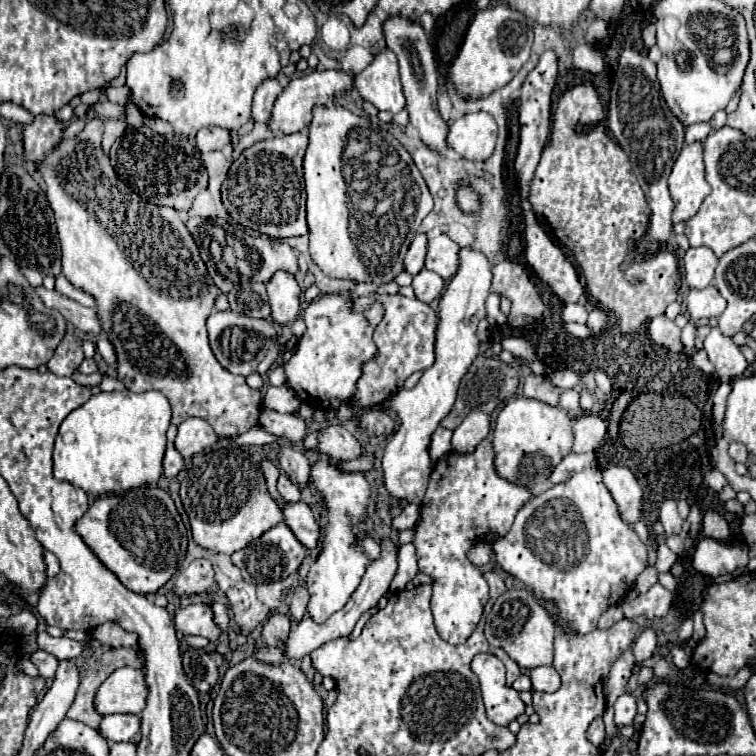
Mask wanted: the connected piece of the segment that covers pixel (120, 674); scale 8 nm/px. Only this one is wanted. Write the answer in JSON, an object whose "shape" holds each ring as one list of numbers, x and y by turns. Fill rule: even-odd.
{"shape":[[124,666,114,670,98,688,94,696,94,710,100,716,108,714,140,714,146,706,148,688,144,674,136,668]]}

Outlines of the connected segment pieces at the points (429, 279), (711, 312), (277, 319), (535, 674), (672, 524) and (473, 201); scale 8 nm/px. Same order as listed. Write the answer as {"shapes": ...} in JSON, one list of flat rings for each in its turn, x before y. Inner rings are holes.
{"shapes":[[[422,270,420,274,414,276,414,282,412,282,412,288,416,292,416,298,430,304,434,298,438,298,444,290,444,280,436,274,436,272,430,272,430,270]],[[708,286,704,290,690,290,686,304,690,318,694,322,700,318,716,318,726,308,726,300,720,296,720,292,714,286]],[[276,272,266,286,268,286,272,322,276,326,292,322,300,310,300,286,296,278,286,272]],[[538,666,530,670,532,688,540,692,554,692,560,688,560,676,552,666]],[[666,500,662,504,662,526,666,530,666,534,680,534,684,520,680,518,678,510,676,510,676,500]],[[464,182,460,184,460,190,458,190,458,196,456,196,456,202,462,210,466,212,476,212,478,210,478,196,472,192,470,186,466,186]]]}

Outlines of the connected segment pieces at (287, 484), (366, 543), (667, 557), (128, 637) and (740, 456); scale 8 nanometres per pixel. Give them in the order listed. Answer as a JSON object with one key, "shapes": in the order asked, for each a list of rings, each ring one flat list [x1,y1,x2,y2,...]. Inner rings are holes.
{"shapes":[[[284,474,278,478,278,492,286,502,300,502,300,488]],[[360,534,360,536,362,536,362,548,366,550,368,558,370,560,378,560,380,558,380,546,370,536,364,536,364,534]],[[665,543,658,546,656,568,660,573,670,572,677,559,678,556,674,554]],[[106,622,106,624,100,624,92,636,96,640,100,640,104,646,110,646,110,648,118,648,118,646,136,646,138,642,138,634,134,632,126,632,122,628,118,628,118,624,114,622]],[[730,442,728,454,734,458,734,462,746,462,746,458,748,458,746,446,744,446,744,444,740,444,740,442]]]}

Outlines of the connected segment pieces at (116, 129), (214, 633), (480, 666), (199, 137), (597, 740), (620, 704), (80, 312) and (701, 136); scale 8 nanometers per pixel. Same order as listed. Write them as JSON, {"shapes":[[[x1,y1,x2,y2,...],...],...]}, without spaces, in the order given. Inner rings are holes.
{"shapes":[[[106,120,106,130,104,130,104,140,102,140,102,148,108,152,110,146,114,144,114,140,128,128,128,124,124,120]],[[206,604,176,608,174,626,182,636,204,636,208,640,216,640,220,636,220,630,212,620,212,608]],[[478,654,472,660,472,672,480,680,488,718,500,726,508,726,524,712,524,702,514,688,506,688,504,666,494,654]],[[208,126,202,128,196,134,196,144,200,152,210,152,210,150,220,150,222,146,226,146,230,142,230,132,218,126]],[[596,718,590,728,588,728,588,740,594,744,594,746,600,746,602,740,604,740,604,724,600,718]],[[622,694,616,702,614,702,614,722,618,724,618,728,622,726,630,726,634,722,636,716,636,700,632,694]],[[40,286,36,290,38,290,38,296,42,298,42,302,48,308,58,310,76,330,80,330,80,332,84,332,88,336,100,336,102,334,102,322,98,320,96,310,84,308,78,302,62,296,56,290,46,290,44,286]],[[700,122,700,124,692,124,686,128,686,142,692,144,692,142,704,142,710,134,710,124,706,122]]]}

